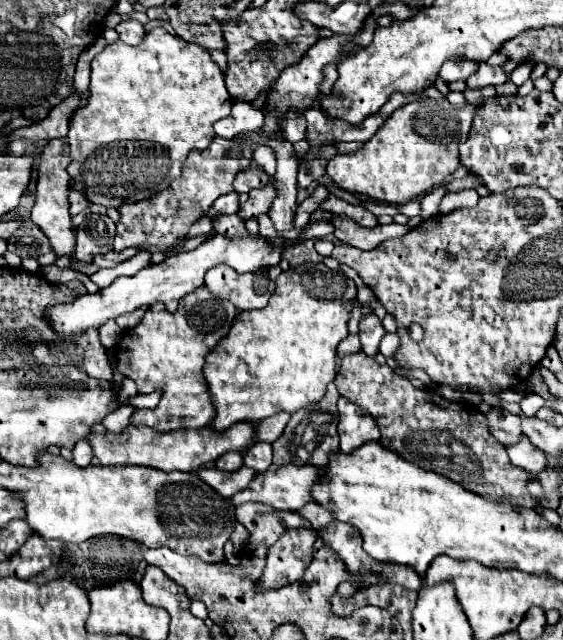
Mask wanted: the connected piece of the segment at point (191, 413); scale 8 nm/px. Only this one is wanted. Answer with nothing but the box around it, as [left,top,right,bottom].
[117,287,239,431]

